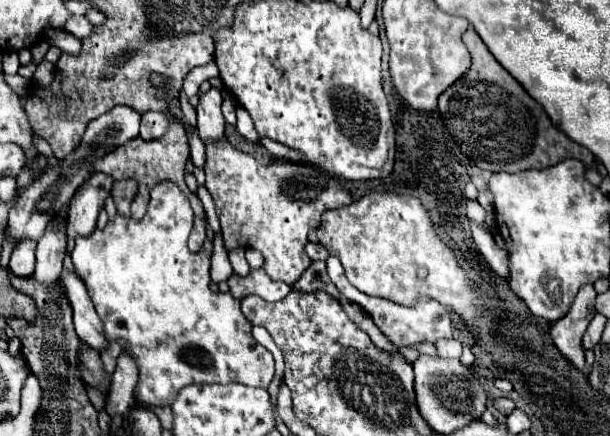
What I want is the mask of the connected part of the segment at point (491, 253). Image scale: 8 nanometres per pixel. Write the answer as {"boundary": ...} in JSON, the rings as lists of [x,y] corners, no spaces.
{"boundary":[[[472,222],[472,236],[474,242],[480,250],[480,254],[484,256],[484,260],[490,264],[490,268],[500,276],[500,278],[508,278],[510,276],[510,268],[508,268],[508,254],[494,242],[494,238],[484,232],[478,224]]]}

